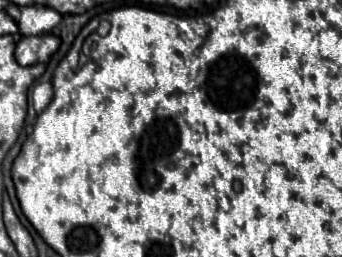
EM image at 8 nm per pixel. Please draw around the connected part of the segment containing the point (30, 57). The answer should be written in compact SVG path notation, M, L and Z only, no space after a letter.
M42 34L42 36L24 36L20 38L16 46L16 60L22 66L48 62L50 56L58 50L60 38L54 34Z

